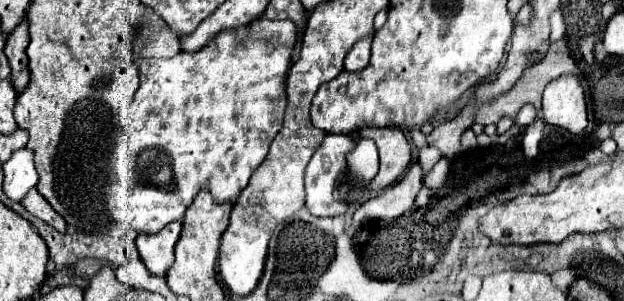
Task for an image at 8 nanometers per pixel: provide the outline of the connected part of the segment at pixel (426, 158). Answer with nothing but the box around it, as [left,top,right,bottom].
[418,148,442,176]

